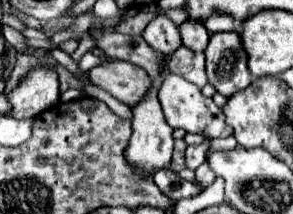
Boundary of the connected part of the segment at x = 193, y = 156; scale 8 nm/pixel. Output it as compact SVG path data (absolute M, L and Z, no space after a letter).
M208 140L200 146L188 146L186 148L186 168L190 170L196 170L202 162L204 162L204 156L206 156L206 150L208 150Z

